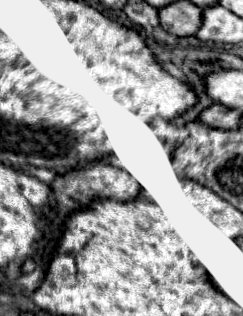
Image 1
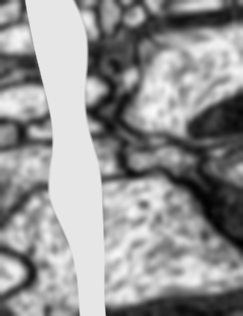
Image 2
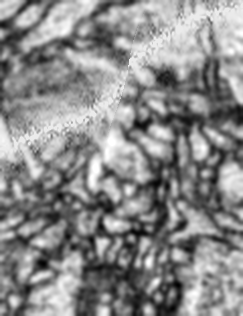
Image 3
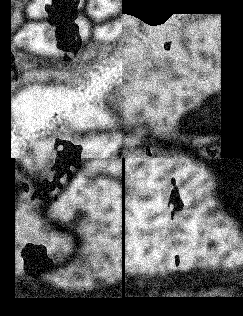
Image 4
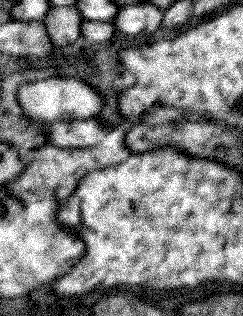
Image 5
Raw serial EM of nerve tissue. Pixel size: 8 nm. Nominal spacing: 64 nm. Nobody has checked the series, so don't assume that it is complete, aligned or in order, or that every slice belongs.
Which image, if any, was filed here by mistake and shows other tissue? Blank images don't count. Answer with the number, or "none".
3

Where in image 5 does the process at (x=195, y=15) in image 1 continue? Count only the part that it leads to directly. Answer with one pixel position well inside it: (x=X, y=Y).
(x=62, y=23)

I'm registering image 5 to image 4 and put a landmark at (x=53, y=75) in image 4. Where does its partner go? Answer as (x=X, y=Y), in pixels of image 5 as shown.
(x=38, y=75)

